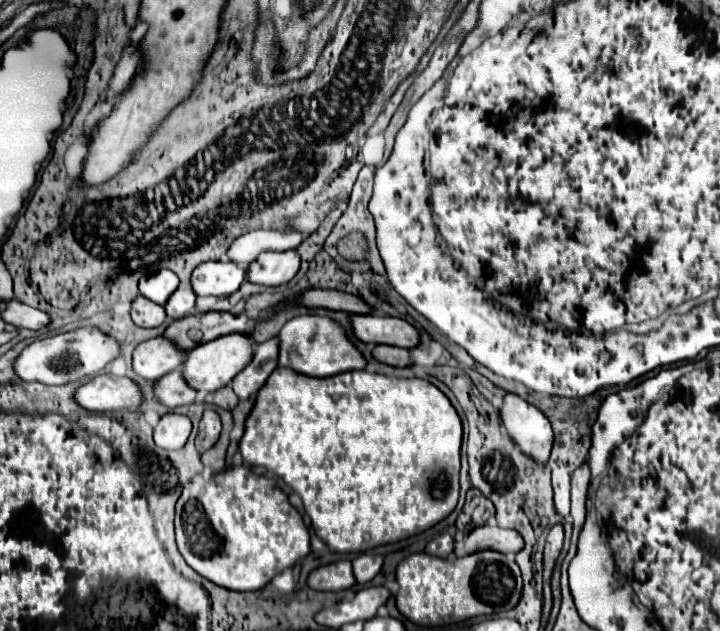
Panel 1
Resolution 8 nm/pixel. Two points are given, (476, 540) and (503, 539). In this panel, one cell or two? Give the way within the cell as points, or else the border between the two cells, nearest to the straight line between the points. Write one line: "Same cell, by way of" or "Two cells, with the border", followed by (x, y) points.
Same cell, by way of (489, 537)

